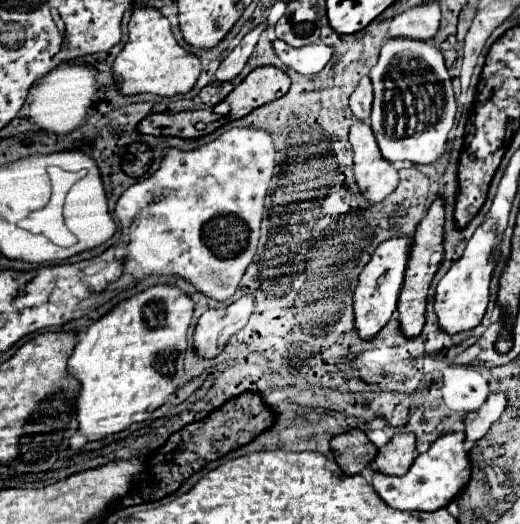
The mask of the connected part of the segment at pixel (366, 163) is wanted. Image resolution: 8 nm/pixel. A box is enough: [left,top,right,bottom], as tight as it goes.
[349,121,399,205]

